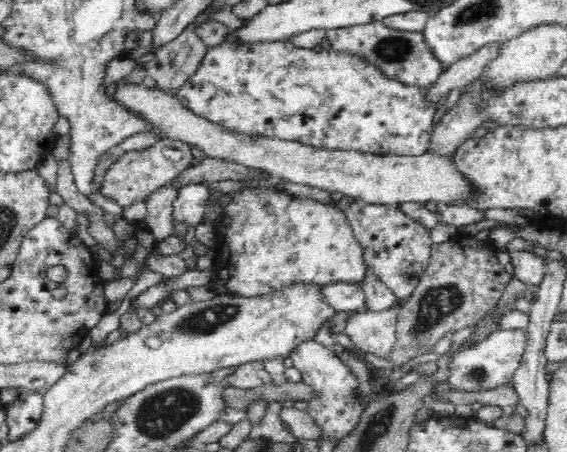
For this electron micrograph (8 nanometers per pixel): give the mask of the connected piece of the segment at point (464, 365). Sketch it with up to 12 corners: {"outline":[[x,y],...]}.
{"outline":[[526,328],[496,330],[451,360],[451,388],[491,390],[513,380]]}

